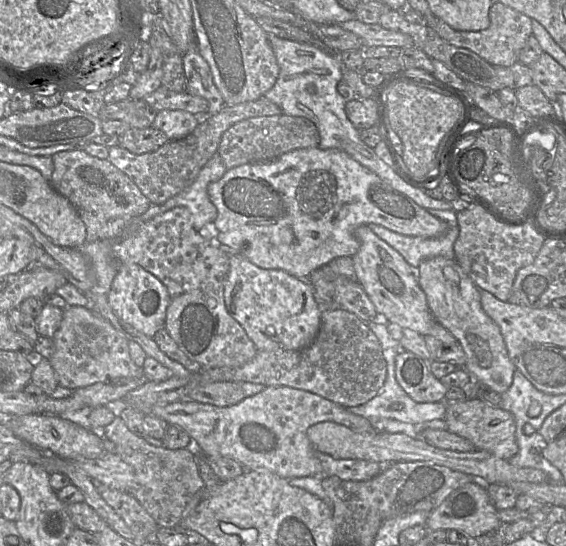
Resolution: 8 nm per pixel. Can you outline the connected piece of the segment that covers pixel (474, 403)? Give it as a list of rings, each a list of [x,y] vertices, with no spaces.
[[[480,399],[465,401],[446,401],[444,416],[445,429],[469,440],[475,450],[486,451],[496,458],[509,460],[518,452],[513,415],[501,408],[493,407]]]

